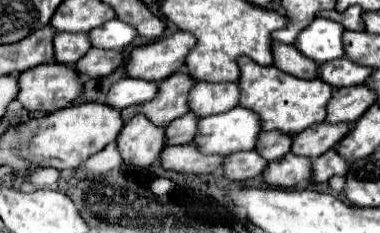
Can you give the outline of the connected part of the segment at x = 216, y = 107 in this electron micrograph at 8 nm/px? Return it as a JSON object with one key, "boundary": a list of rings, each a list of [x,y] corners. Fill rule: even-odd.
{"boundary":[[[199,81],[189,93],[189,107],[193,113],[207,117],[225,113],[239,105],[241,87],[239,83],[205,83]]]}

